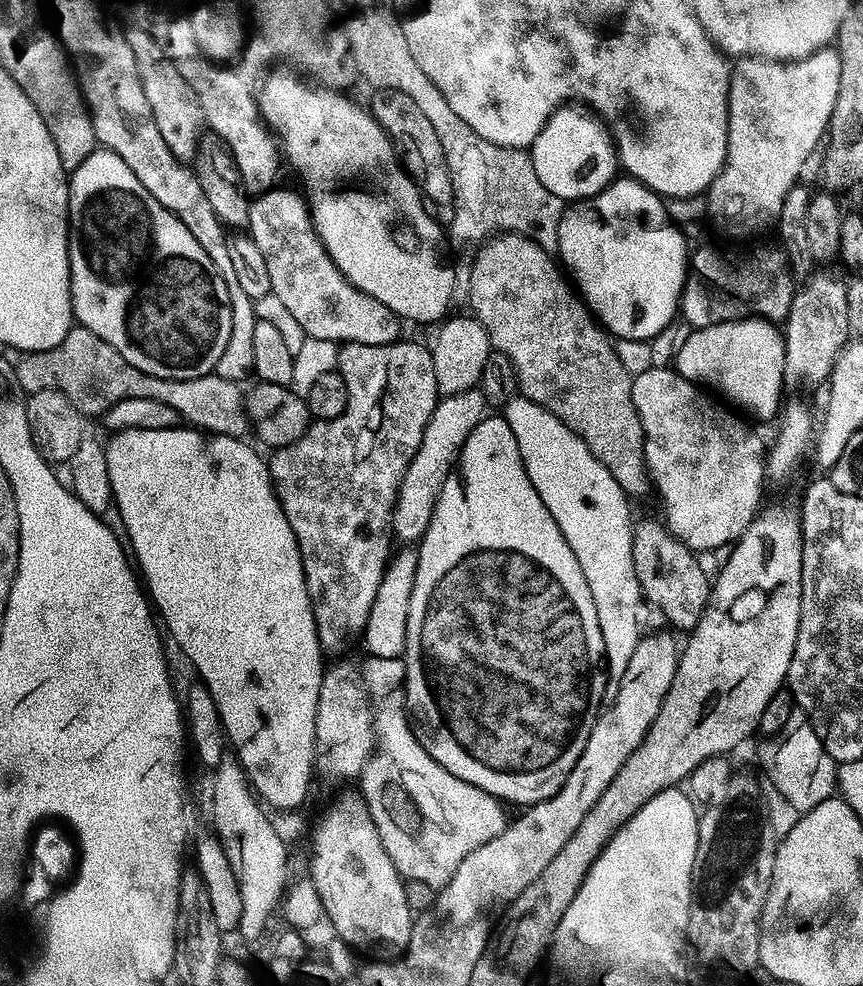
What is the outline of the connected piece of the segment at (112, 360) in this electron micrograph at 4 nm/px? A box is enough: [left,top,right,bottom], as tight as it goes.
[14,326,250,438]

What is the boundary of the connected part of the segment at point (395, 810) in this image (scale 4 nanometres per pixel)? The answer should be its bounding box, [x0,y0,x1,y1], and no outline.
[358,656,505,890]

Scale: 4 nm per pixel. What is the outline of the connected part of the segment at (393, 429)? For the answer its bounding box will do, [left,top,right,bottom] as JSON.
[267,342,438,653]

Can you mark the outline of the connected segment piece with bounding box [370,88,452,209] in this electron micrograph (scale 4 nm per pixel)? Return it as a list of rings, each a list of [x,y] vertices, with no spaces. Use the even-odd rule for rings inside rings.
[[[377,88],[371,93],[372,104],[370,111],[372,117],[384,127],[384,133],[392,141],[397,157],[402,161],[402,167],[416,182],[423,199],[429,205],[437,204],[438,207],[447,209],[452,203],[452,183],[450,170],[446,166],[446,158],[442,154],[442,142],[438,142],[438,134],[426,114],[410,98],[410,94],[402,94],[402,90],[393,88]]]

